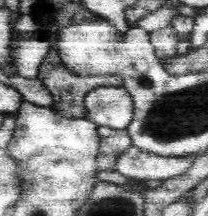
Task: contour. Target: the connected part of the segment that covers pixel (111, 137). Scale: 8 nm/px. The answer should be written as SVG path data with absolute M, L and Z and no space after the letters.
M98 127L98 136L97 172L110 172L116 168L118 158L132 145L132 137L125 129L114 130L110 127Z

